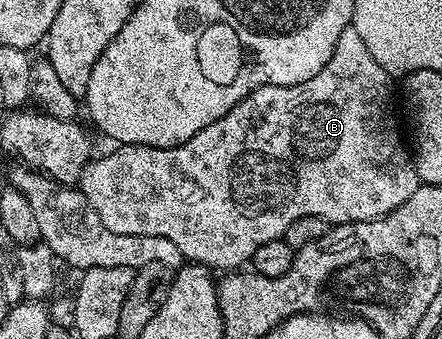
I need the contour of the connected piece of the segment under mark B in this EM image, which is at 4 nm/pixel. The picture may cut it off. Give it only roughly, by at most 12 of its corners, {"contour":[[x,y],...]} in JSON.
{"contour":[[351,25],[300,85],[175,147],[91,158],[112,233],[249,264],[296,217],[416,193],[396,87]]}

